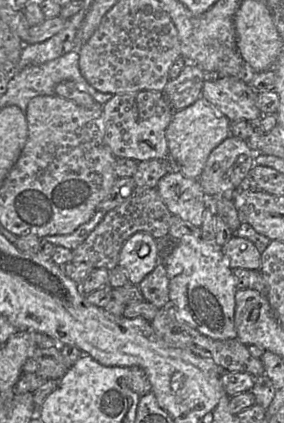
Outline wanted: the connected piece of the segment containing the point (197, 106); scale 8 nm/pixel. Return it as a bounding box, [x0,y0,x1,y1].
[166,97,231,179]

